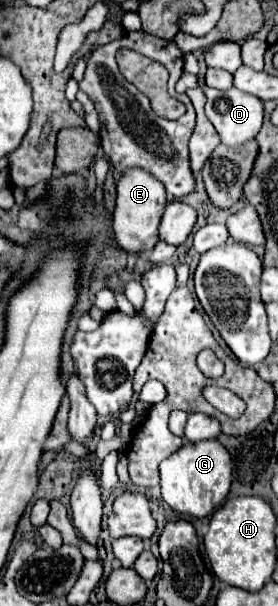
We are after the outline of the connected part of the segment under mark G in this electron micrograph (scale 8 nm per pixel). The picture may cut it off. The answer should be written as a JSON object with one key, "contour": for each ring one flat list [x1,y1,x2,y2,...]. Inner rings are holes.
{"contour":[[205,440,197,444,185,444,173,456,161,464,161,492,163,500,177,512,203,518,219,508,231,486,233,464,227,448,219,440]]}

